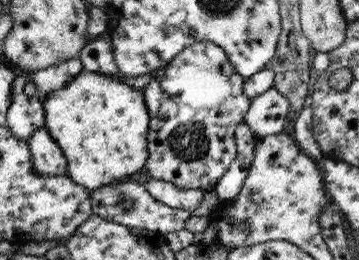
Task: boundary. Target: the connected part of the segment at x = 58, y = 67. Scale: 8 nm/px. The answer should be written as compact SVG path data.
M80 53L43 70L28 74L28 81L36 85L37 91L50 95L62 89L66 82L78 75L84 67L80 62Z

